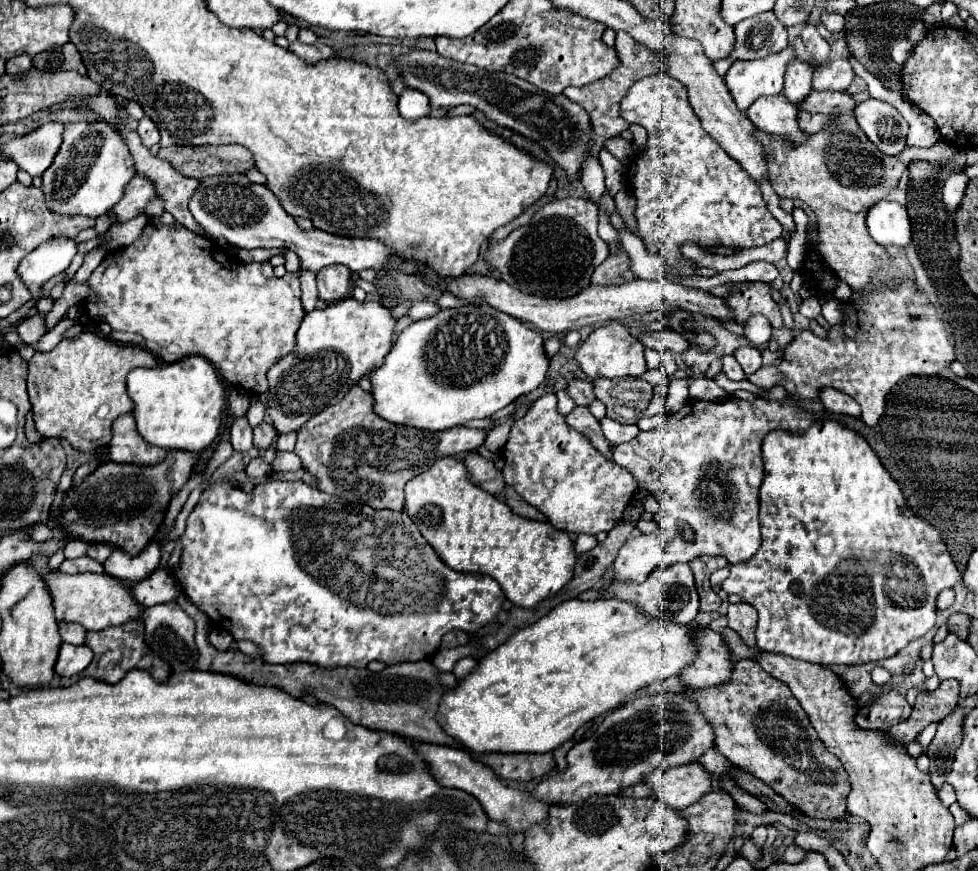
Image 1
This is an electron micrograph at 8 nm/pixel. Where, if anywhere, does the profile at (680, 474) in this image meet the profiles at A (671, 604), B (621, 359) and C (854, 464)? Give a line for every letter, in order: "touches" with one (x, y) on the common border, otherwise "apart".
A: touches (650, 573)
B: apart
C: touches (763, 480)

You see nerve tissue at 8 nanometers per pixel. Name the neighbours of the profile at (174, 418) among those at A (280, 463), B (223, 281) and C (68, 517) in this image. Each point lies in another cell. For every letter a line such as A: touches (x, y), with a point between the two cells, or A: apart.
A: apart
B: touches (194, 355)
C: touches (183, 451)

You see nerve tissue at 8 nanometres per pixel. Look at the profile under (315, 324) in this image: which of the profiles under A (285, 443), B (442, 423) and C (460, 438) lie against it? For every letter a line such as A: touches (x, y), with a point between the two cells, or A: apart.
A: touches (286, 433)
B: touches (383, 359)
C: touches (328, 407)

